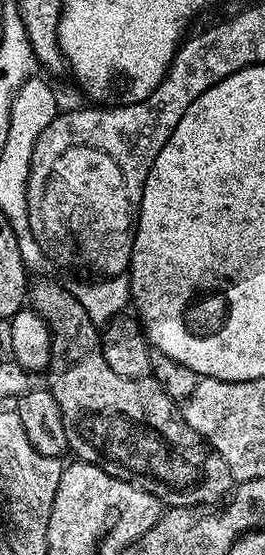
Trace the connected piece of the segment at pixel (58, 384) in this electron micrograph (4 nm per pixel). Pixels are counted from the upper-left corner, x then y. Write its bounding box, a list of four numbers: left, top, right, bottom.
[29,279,233,509]

